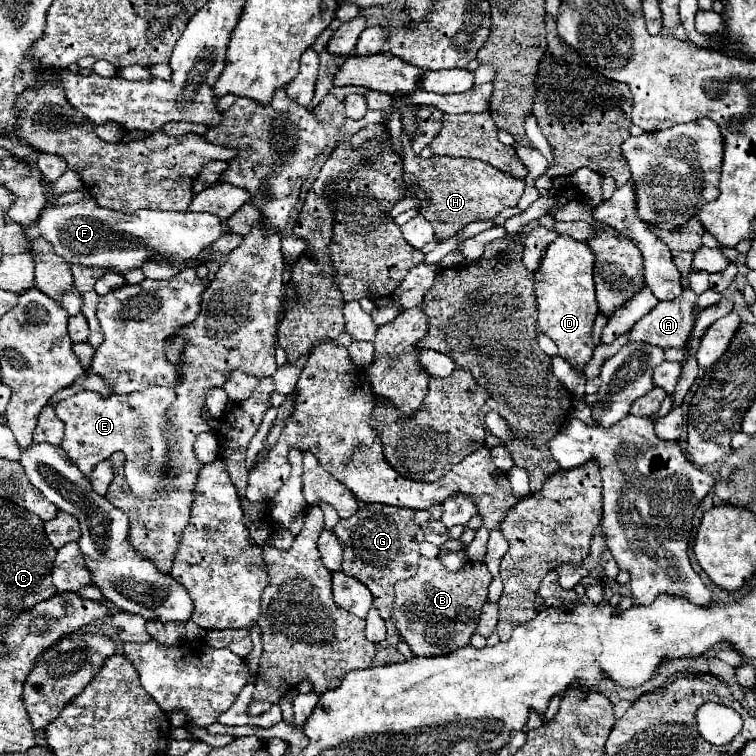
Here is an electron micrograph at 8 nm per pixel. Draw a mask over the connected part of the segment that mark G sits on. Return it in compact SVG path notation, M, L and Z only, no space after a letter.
M365 504L351 518L339 520L333 530L345 550L343 572L359 578L359 582L371 590L373 606L379 610L383 620L389 620L393 614L393 586L399 580L411 578L419 566L419 544L423 542L423 530L413 522L413 514L415 510L407 508Z

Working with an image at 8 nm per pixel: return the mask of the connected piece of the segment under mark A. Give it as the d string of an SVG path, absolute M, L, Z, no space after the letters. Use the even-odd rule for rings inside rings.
M683 290L683 296L671 302L659 302L631 328L629 340L645 340L661 348L683 348L693 330L691 312L695 304L697 294L693 290Z

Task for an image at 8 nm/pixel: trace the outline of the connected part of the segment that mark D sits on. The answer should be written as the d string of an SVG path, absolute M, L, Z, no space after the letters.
M567 234L557 236L545 250L541 266L535 270L535 298L539 308L539 326L559 348L563 356L575 370L583 372L593 356L593 322L599 314L595 300L593 282L595 254L587 242L577 242Z

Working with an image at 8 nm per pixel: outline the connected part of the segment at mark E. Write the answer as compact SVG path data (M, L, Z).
M151 386L143 392L111 396L101 396L99 392L77 392L53 406L57 418L65 424L61 448L87 478L99 462L121 450L125 454L125 478L131 492L139 498L159 496L175 482L169 460L171 446L167 442L167 434L171 432L167 410L173 400L175 390L169 386Z

